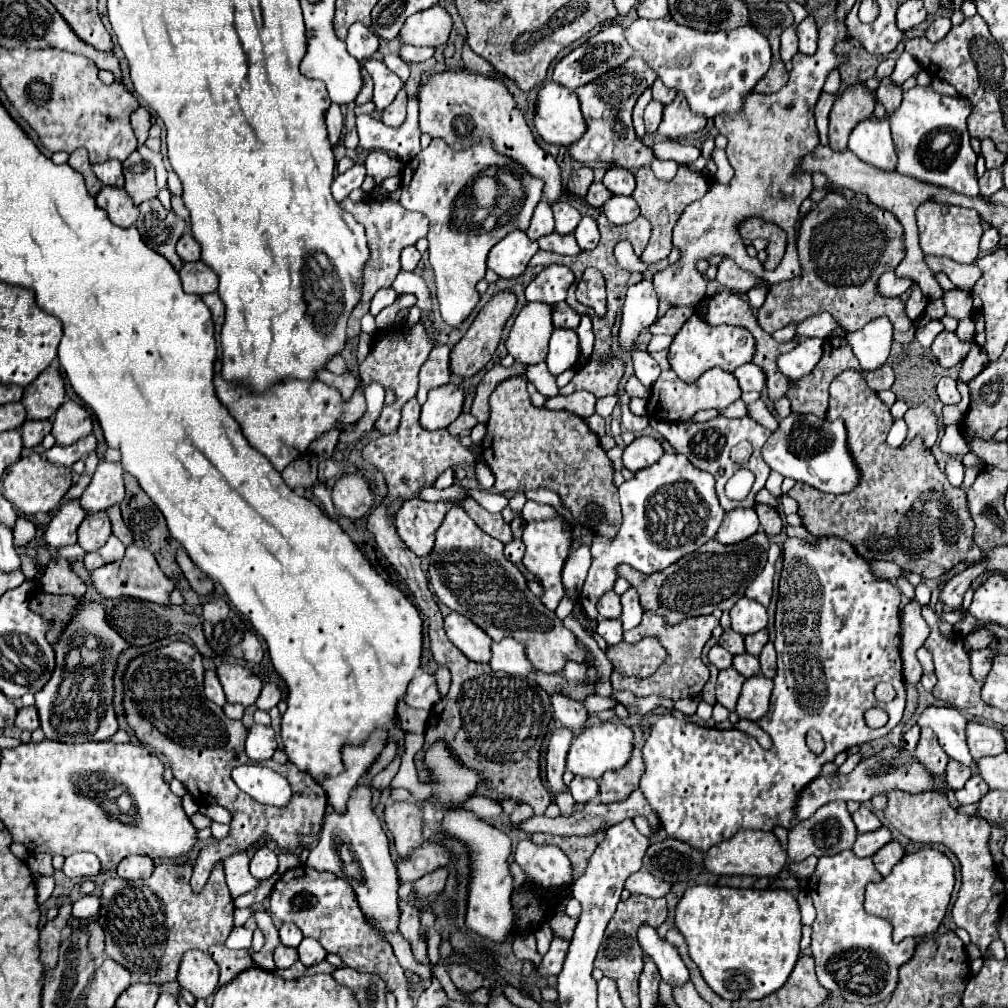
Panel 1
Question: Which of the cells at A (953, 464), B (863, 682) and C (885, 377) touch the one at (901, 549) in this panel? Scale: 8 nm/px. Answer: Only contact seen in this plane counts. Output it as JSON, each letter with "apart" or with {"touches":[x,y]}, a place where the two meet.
{"A":{"touches":[949,481]},"B":{"touches":[846,542]},"C":{"touches":[867,383]}}

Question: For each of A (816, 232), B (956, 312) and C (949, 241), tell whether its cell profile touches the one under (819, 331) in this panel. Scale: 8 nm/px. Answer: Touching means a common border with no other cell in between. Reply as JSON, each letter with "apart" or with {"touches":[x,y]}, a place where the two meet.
{"A":{"touches":[820,313]},"B":"apart","C":"apart"}

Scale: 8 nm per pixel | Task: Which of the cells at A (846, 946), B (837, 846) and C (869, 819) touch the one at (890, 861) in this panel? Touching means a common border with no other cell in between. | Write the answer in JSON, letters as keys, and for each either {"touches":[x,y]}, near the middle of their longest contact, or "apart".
{"A":{"touches":[875,867]},"B":"apart","C":"apart"}

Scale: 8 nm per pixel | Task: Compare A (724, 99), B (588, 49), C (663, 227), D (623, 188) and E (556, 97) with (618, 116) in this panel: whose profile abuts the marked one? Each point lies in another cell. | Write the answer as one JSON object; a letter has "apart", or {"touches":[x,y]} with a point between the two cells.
{"A":{"touches":[647,64]},"B":{"touches":[604,71]},"C":{"touches":[641,167]},"D":{"touches":[623,167]},"E":{"touches":[583,117]}}

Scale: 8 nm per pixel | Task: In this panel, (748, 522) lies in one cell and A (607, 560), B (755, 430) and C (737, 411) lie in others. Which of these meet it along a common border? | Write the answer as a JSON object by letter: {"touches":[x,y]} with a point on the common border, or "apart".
{"A":{"touches":[719,525]},"B":{"touches":[738,507]},"C":"apart"}

